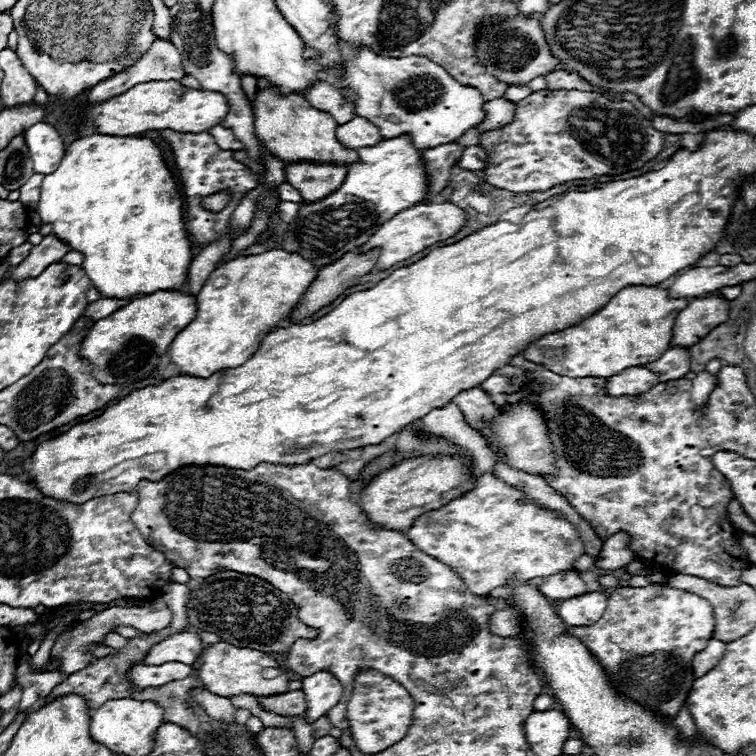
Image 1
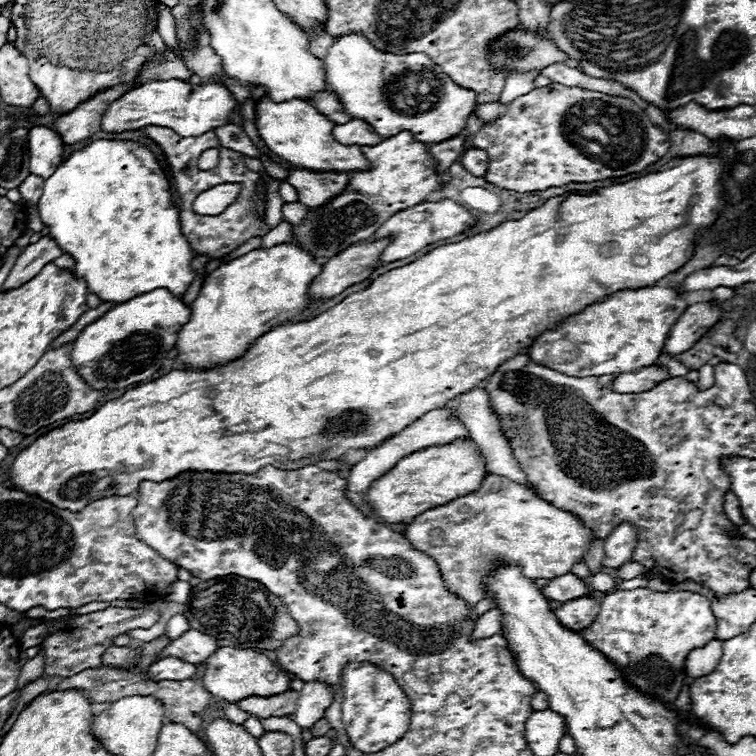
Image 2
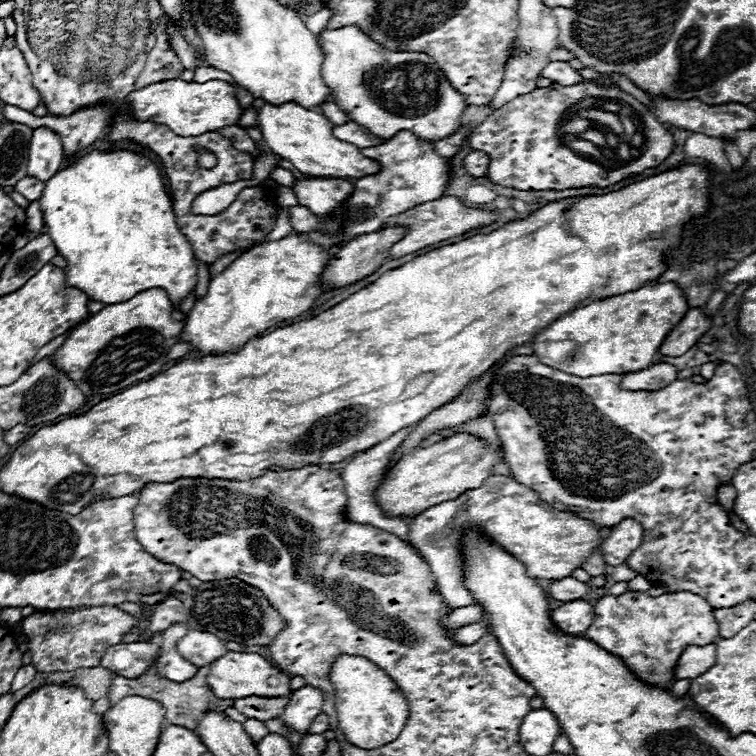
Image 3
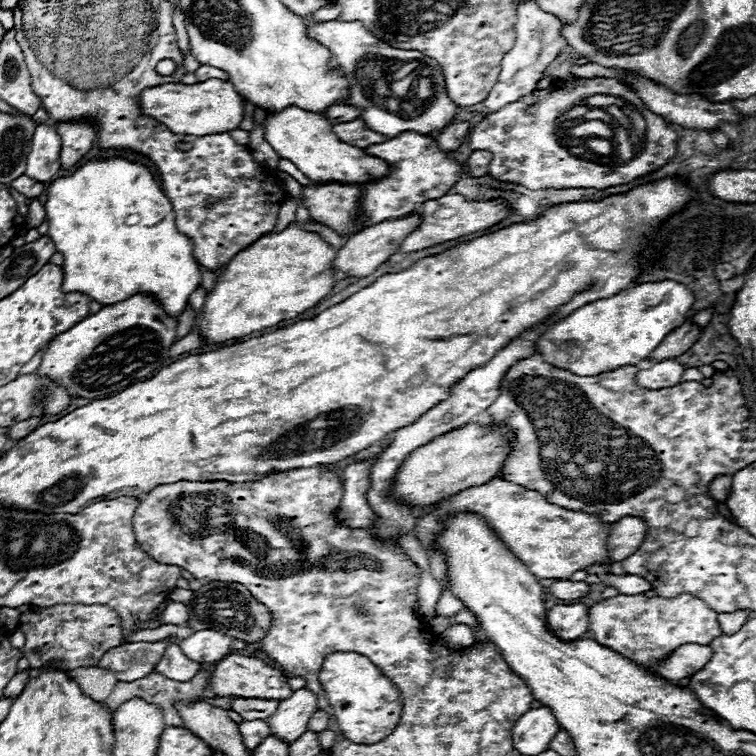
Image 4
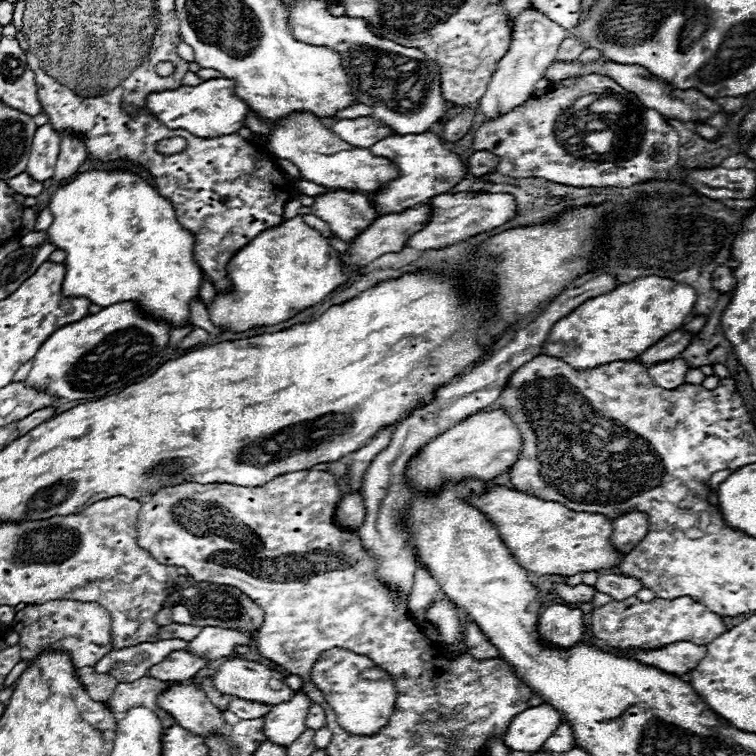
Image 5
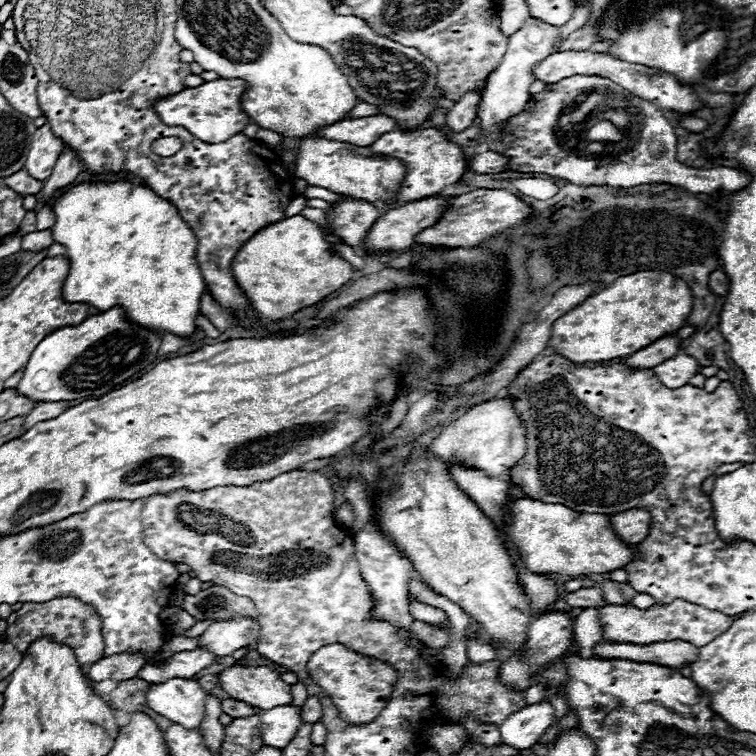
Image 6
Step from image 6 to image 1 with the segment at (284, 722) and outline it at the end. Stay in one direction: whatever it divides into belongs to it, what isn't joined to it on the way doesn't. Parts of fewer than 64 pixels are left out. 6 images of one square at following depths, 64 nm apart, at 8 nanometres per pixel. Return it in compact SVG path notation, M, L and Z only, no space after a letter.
M318 672L302 680L302 692L304 692L304 698L308 700L304 720L312 724L312 720L318 720L332 706L338 704L342 696L342 684L332 674Z

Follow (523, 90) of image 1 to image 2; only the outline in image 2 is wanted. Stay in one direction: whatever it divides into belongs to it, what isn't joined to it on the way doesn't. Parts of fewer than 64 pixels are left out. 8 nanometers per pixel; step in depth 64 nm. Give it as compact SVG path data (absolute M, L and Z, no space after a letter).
M508 72L504 90L502 90L498 102L500 104L510 104L514 98L528 94L534 88L536 76L538 76L538 72Z

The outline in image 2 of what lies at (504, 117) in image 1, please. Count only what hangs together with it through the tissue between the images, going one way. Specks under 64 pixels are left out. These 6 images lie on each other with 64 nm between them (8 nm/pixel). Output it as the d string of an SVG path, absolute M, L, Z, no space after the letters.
M490 102L490 104L482 104L482 106L478 106L478 114L482 116L484 122L496 120L496 118L502 116L504 112L506 112L506 106L504 106L504 104L498 104L498 102Z

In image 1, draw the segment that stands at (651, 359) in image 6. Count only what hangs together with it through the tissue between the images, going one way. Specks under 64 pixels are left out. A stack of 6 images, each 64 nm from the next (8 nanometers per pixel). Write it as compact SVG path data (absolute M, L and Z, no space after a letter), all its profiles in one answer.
M720 296L690 302L676 318L672 328L672 348L690 348L700 342L712 328L726 322L728 302Z

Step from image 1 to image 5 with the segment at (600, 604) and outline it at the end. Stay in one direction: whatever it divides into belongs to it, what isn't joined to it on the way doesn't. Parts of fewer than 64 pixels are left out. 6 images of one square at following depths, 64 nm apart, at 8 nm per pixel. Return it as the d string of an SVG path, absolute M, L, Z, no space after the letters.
M552 604L540 614L536 630L544 644L556 648L572 648L582 638L582 626L582 610Z

